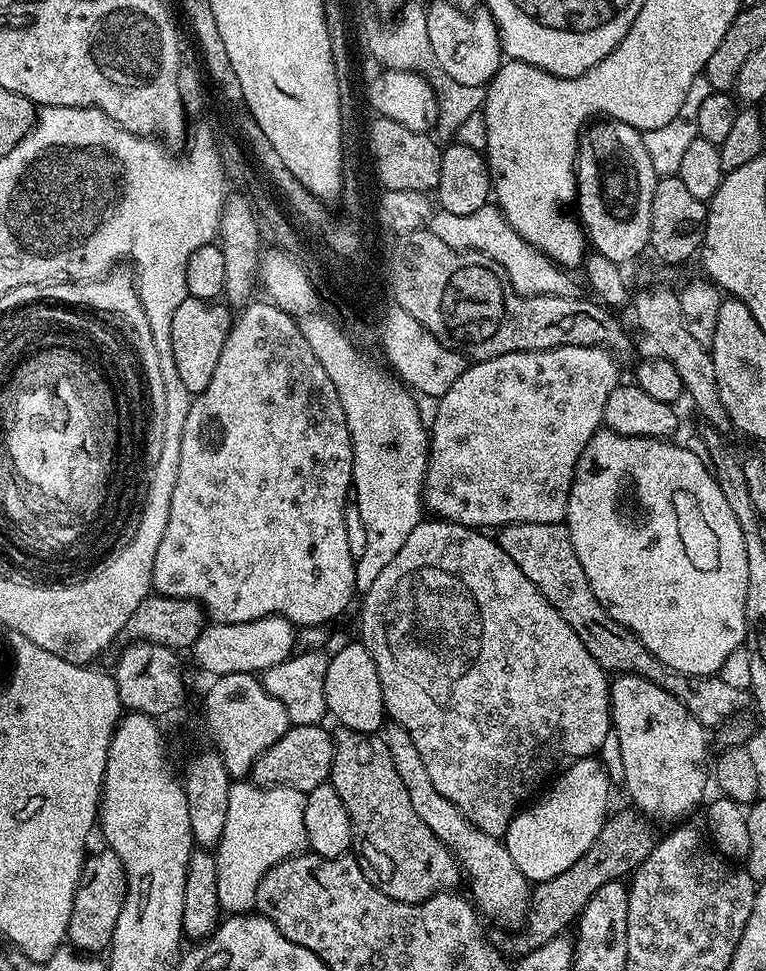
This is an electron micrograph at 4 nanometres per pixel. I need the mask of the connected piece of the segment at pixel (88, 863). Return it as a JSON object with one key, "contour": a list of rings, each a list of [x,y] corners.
{"contour":[[[93,851],[85,859],[74,894],[74,906],[70,910],[67,943],[76,951],[85,954],[104,954],[111,949],[114,926],[118,926],[118,914],[122,914],[122,902],[126,902],[128,889],[126,870],[116,852],[103,851],[96,853]]]}

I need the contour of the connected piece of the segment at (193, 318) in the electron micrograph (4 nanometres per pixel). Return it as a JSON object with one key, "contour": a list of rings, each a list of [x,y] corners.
{"contour":[[[189,295],[176,305],[174,318],[170,322],[170,346],[174,350],[174,366],[178,366],[178,375],[182,377],[188,392],[198,394],[210,386],[210,378],[214,378],[218,358],[222,358],[222,346],[226,346],[233,319],[229,305],[216,300],[203,300]]]}

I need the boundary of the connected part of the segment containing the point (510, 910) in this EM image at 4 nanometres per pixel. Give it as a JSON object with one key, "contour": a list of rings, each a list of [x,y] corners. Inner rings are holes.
{"contour":[[[395,722],[385,723],[382,738],[386,742],[386,750],[390,750],[390,758],[394,758],[394,770],[398,770],[398,778],[402,778],[402,786],[406,786],[406,794],[410,794],[410,802],[414,805],[418,818],[422,818],[422,822],[426,822],[426,826],[430,826],[437,838],[456,855],[456,862],[466,877],[466,884],[468,880],[467,891],[475,907],[485,917],[488,915],[494,923],[501,924],[504,928],[512,928],[511,930],[517,929],[528,915],[530,882],[522,874],[522,870],[518,870],[514,858],[510,858],[510,850],[503,839],[478,830],[478,826],[470,823],[462,810],[454,806],[454,802],[438,794],[434,782],[430,782],[426,762],[422,762],[422,754],[418,754],[414,741],[410,739],[410,734],[406,734],[402,725]]]}

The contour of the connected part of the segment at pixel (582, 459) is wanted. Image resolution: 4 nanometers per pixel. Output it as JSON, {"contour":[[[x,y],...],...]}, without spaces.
{"contour":[[[601,430],[595,432],[576,463],[576,473],[572,479],[572,489],[568,495],[568,515],[566,523],[570,542],[574,542],[574,554],[578,554],[578,562],[582,562],[582,570],[586,570],[586,579],[590,582],[590,590],[594,590],[594,598],[602,602],[602,606],[622,626],[626,626],[637,636],[668,668],[678,670],[687,676],[714,676],[732,651],[745,643],[748,624],[746,619],[747,566],[746,549],[743,545],[743,534],[738,518],[730,510],[726,497],[719,489],[716,477],[709,465],[703,464],[683,443],[671,444],[668,438],[654,436],[623,436],[617,432]]]}

